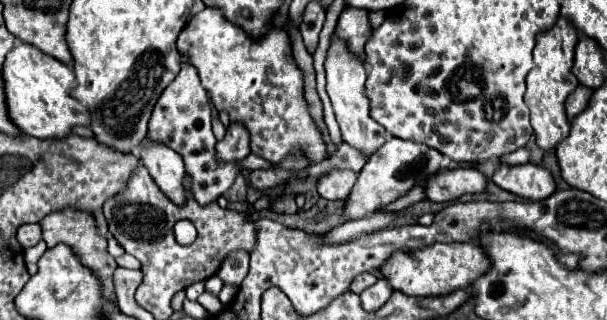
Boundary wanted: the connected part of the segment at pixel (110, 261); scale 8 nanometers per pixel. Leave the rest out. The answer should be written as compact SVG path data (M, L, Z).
M65 208L61 212L53 212L49 216L45 216L41 222L41 230L43 230L43 240L47 242L47 246L55 246L55 244L69 244L75 254L83 260L83 264L87 264L89 268L93 268L99 278L101 278L101 284L103 284L103 296L107 296L109 300L115 298L115 290L113 290L113 270L117 268L115 264L115 258L107 252L107 240L101 238L97 234L97 226L95 226L95 220L93 220L93 214L89 212L81 212L81 210L75 210L75 208Z

